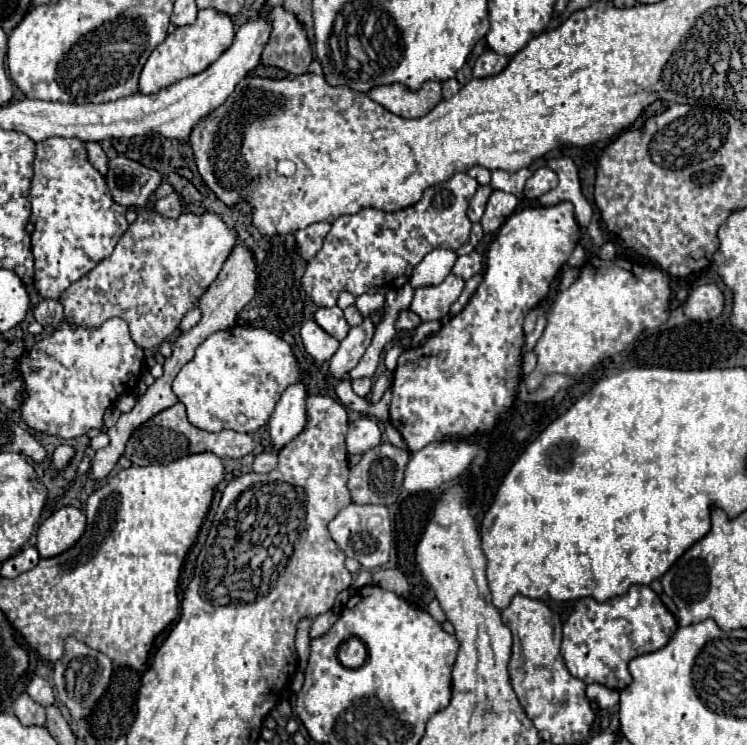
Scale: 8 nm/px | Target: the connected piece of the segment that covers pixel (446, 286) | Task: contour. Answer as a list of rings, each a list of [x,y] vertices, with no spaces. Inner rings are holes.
[[[448,274],[446,280],[438,286],[422,286],[414,290],[414,300],[410,310],[420,316],[420,320],[440,320],[448,314],[452,302],[458,300],[464,288],[464,280],[456,274]]]

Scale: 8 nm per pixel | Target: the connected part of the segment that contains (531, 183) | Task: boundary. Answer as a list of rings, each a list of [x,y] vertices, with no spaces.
[[[542,166],[542,168],[538,168],[538,170],[534,172],[534,176],[526,182],[522,194],[524,194],[524,198],[528,198],[528,200],[536,200],[536,198],[540,198],[542,194],[554,190],[556,184],[558,184],[556,174],[554,174],[550,168]]]

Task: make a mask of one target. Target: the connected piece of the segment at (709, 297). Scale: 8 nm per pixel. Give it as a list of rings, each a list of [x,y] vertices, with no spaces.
[[[704,284],[690,292],[684,314],[690,320],[714,320],[724,310],[724,294],[716,284]]]

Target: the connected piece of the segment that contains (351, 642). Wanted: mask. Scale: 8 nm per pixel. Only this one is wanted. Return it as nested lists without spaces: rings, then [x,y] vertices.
[[[348,638],[338,646],[338,660],[346,668],[360,668],[366,656],[366,646],[358,638]]]

